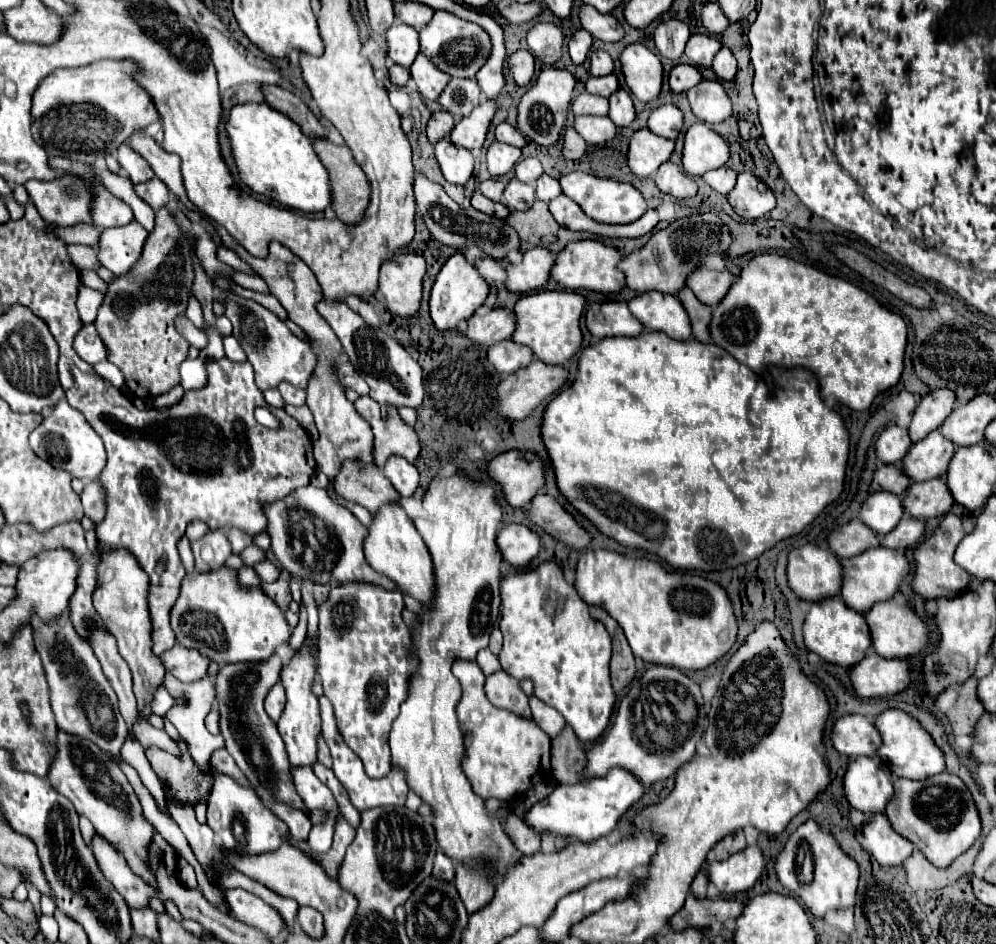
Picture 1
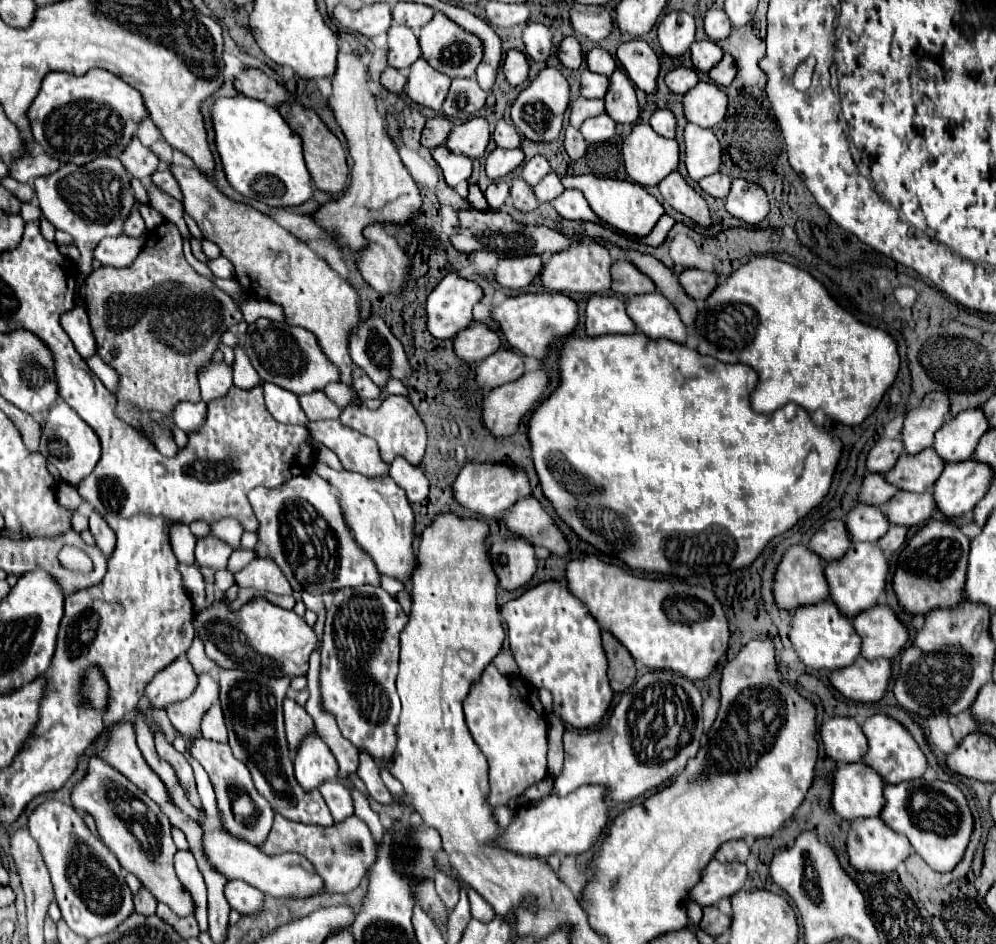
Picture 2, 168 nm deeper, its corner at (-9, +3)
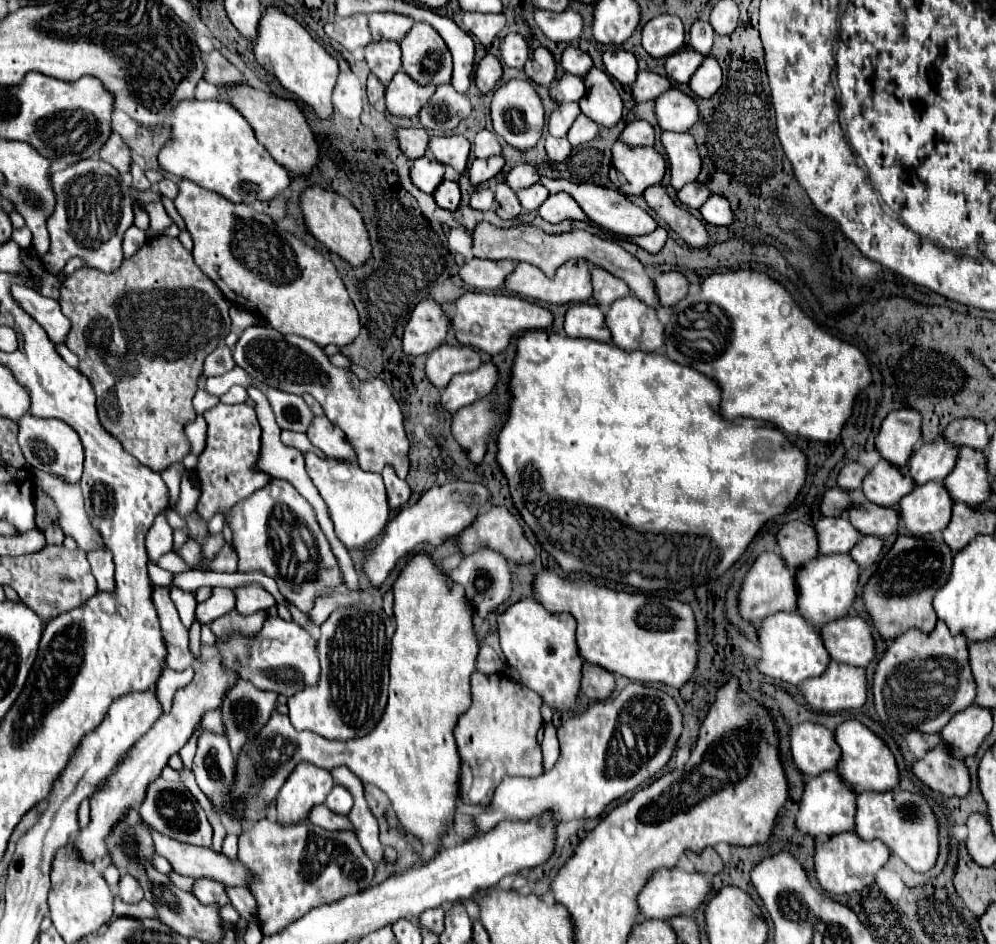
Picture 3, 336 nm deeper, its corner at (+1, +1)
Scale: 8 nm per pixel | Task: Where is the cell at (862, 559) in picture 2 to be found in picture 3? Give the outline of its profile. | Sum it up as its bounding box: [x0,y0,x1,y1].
[797,555,859,629]

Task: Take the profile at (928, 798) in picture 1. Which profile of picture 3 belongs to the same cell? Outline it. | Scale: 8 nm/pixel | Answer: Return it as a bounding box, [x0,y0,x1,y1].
[853,791,939,873]

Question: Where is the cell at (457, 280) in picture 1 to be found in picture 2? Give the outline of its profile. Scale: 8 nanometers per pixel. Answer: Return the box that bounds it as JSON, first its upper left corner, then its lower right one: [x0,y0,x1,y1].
[427,271,483,339]

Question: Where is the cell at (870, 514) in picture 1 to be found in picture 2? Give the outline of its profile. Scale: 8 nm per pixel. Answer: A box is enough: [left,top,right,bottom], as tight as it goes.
[847,503,891,541]

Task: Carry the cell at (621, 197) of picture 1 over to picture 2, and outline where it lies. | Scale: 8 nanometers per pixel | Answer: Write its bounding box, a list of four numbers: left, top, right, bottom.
[561,175,663,237]

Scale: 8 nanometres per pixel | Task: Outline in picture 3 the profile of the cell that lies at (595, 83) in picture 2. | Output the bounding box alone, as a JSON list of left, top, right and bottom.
[551,73,585,105]

